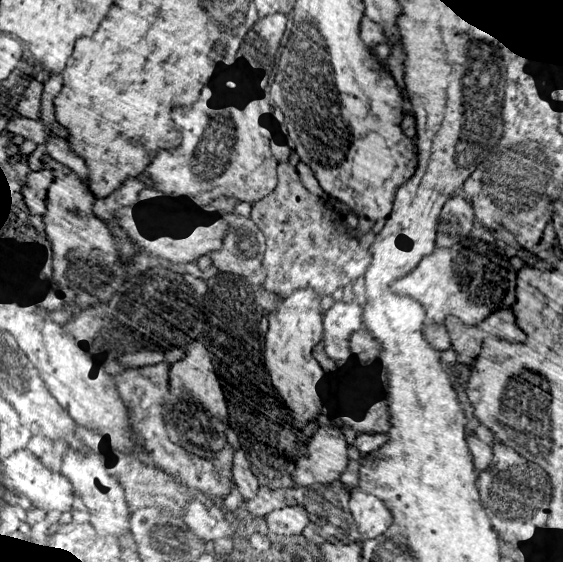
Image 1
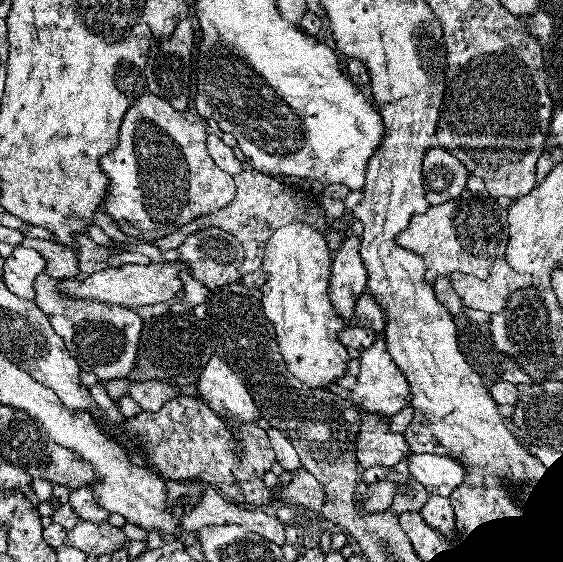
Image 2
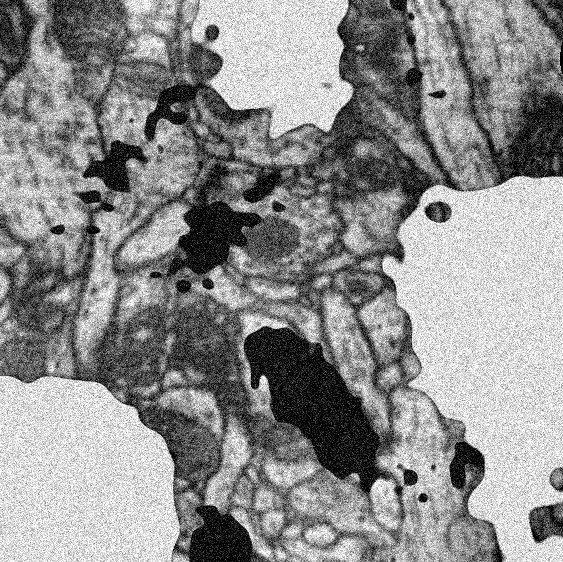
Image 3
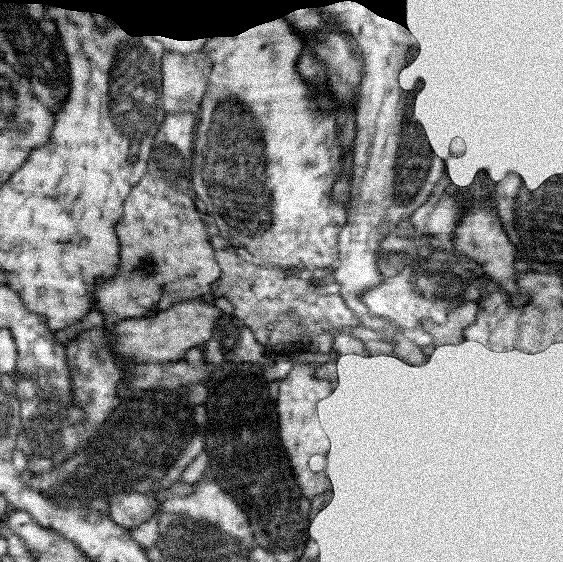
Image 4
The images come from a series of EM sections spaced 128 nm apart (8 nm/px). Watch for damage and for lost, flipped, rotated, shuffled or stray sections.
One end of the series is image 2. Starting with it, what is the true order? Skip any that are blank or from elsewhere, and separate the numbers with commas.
2, 1, 4, 3

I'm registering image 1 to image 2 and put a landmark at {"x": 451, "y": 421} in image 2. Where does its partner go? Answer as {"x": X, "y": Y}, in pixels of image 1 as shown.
{"x": 411, "y": 463}

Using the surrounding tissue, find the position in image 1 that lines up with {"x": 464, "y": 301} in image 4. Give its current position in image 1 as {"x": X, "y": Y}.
{"x": 496, "y": 293}

